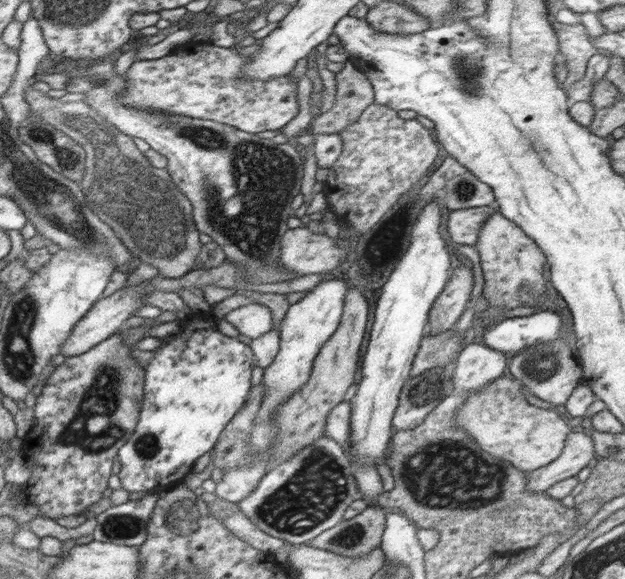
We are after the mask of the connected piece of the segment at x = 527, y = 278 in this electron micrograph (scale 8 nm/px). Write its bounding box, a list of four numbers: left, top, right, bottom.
[476,211,546,310]

